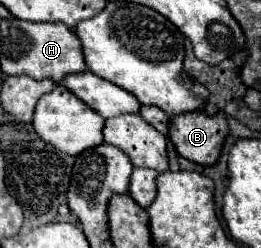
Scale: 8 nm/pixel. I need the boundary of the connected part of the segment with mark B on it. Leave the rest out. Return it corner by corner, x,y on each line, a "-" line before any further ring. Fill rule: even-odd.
203,110
171,116
169,138
175,150
197,164
209,166
219,158
225,136
229,134
225,114
205,114

